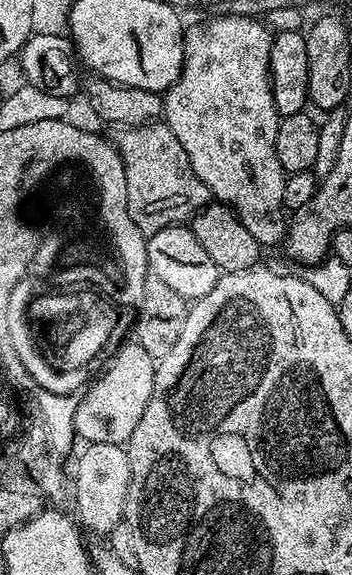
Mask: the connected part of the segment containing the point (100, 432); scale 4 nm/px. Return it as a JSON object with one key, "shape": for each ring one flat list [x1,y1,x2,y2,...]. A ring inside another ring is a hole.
{"shape":[[129,341,126,347,116,348,106,367,109,368,98,377,97,384,95,379,92,386,81,395,75,409,77,439,85,443,124,444,131,433,135,433,135,425,139,425,139,417,143,417,143,409,147,409,147,401,151,401,157,363,147,349,135,341]]}

